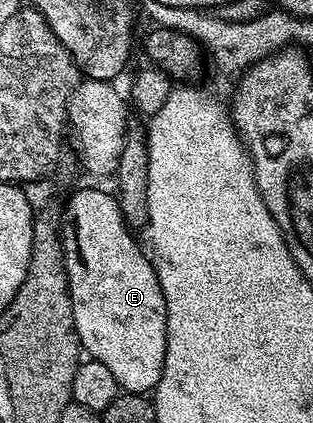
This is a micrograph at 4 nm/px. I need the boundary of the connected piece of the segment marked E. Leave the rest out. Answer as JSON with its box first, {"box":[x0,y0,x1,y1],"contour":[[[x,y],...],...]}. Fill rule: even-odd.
{"box":[62,187,166,393],"contour":[[[84,187],[81,191],[76,191],[68,199],[68,204],[62,207],[62,238],[64,240],[64,264],[68,274],[68,292],[72,302],[72,312],[74,313],[74,325],[80,338],[80,346],[91,358],[102,361],[110,373],[114,373],[114,381],[118,381],[121,389],[128,393],[148,393],[158,385],[162,377],[162,369],[166,361],[166,301],[160,288],[160,282],[156,276],[156,268],[152,265],[152,260],[142,248],[136,244],[137,236],[128,230],[124,224],[124,218],[120,212],[120,204],[115,194],[107,195],[104,191],[99,191],[96,187]]]}

